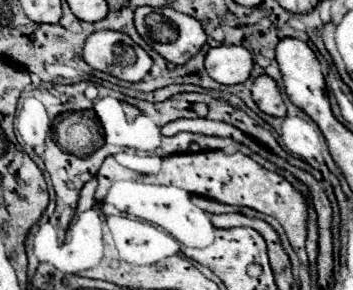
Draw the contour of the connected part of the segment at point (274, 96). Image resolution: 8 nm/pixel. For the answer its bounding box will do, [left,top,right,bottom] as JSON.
[251,76,287,116]

